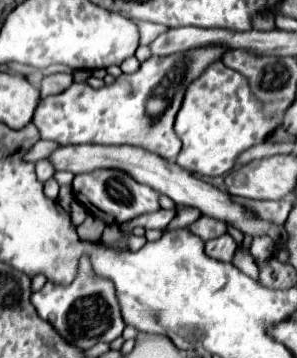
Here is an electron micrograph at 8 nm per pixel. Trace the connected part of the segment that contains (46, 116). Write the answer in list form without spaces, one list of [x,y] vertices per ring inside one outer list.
[[[215,44],[169,56],[151,56],[135,74],[121,74],[113,84],[99,90],[83,82],[73,82],[65,92],[41,98],[33,122],[43,140],[55,140],[59,144],[131,144],[175,160],[181,142],[173,132],[173,120],[185,90],[213,62],[221,60],[225,52],[227,46]]]

